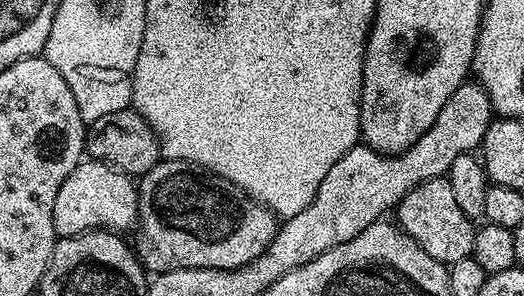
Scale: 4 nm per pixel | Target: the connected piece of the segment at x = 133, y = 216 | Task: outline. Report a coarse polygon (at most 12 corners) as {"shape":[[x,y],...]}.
{"shape":[[83,159],[52,206],[54,235],[133,229],[138,190]]}

